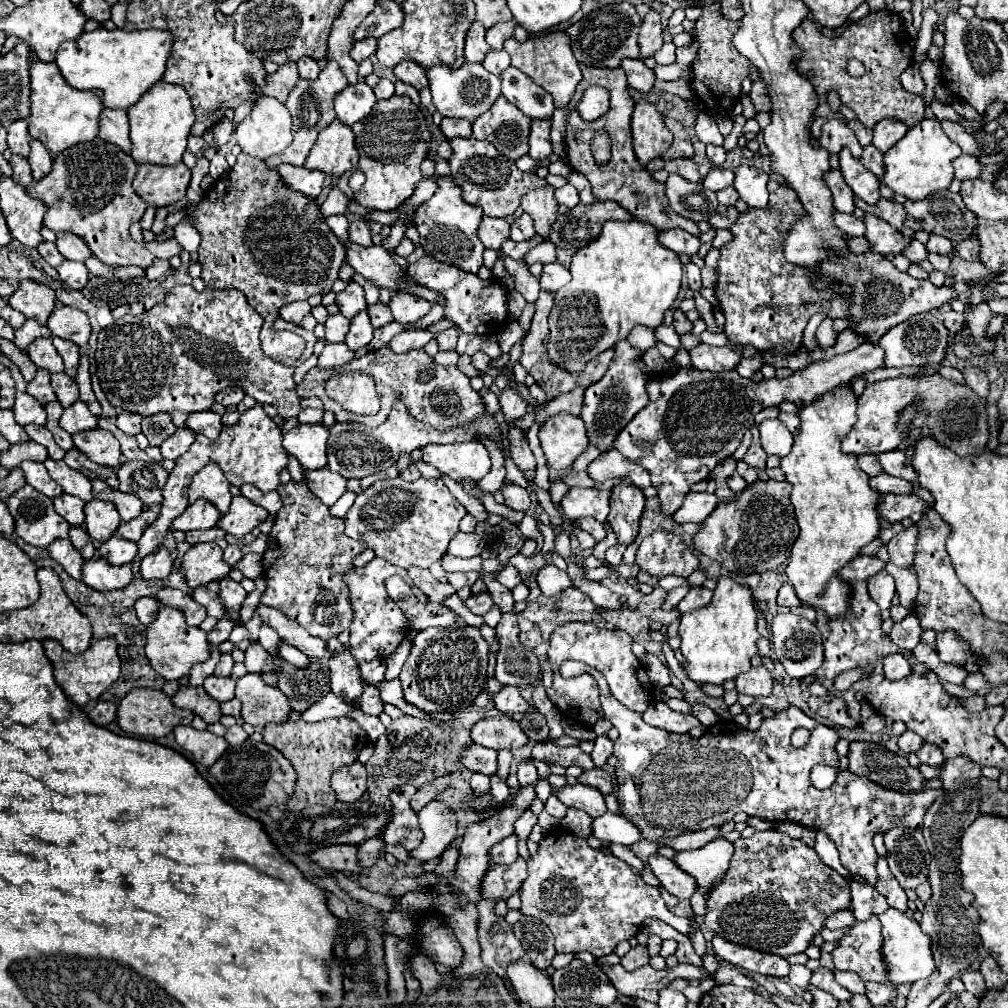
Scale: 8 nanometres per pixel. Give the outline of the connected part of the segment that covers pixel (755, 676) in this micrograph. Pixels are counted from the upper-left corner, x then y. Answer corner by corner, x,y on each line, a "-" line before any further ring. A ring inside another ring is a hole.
760,654
752,658
750,672
740,674
740,678
736,678
736,690
740,694
750,694
754,698
768,696
772,692
772,686
774,686
774,680
770,676
770,670
764,666

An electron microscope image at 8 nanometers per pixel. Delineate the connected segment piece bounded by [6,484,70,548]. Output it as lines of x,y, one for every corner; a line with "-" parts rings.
26,484
20,492
12,494
6,504
16,522
16,534
26,544
46,548
58,538
68,538
68,522
54,512
52,500
32,486

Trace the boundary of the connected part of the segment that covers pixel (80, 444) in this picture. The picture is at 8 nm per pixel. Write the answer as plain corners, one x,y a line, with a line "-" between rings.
96,428
84,434
74,434
74,446
100,466
120,466
120,442
108,430

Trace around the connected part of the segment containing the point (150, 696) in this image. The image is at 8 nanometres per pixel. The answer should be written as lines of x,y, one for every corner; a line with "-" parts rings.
134,688
132,692
128,692
120,704
118,704
118,726
132,736
140,736
140,738
160,738
170,734
176,726
184,724
192,724
194,714
190,710
180,710
176,706
172,706
170,696
166,696
162,690
148,690
148,688

